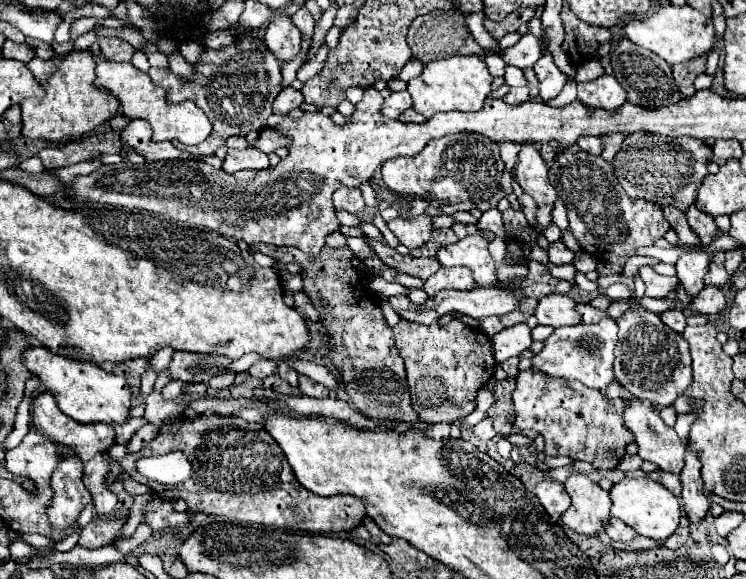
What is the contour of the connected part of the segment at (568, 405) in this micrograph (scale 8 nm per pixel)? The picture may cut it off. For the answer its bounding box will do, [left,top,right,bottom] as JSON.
[512,369,632,469]

